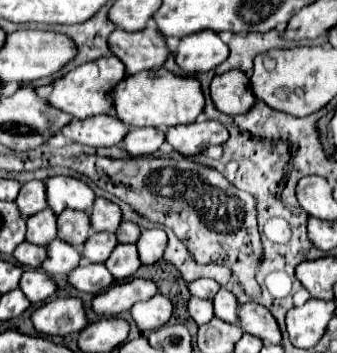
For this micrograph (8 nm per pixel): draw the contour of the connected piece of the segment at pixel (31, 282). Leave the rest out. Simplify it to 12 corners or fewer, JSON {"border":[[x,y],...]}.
{"border":[[26,269],[20,291],[32,303],[54,295],[56,281],[42,269]]}

